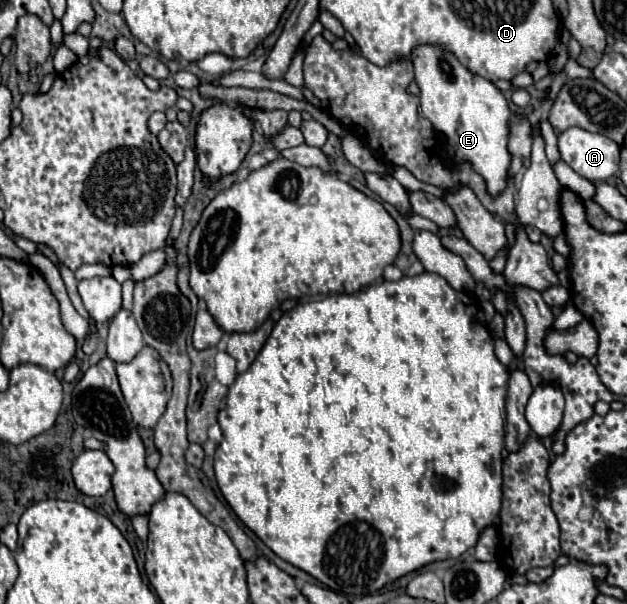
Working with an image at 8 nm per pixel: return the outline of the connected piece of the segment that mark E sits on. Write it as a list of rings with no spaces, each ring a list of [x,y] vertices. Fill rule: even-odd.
[[[419,46],[413,52],[413,66],[415,66],[415,82],[421,90],[421,114],[433,124],[433,128],[445,136],[447,142],[447,154],[455,164],[471,164],[473,172],[481,174],[487,186],[487,192],[491,198],[497,198],[509,182],[509,166],[511,166],[511,154],[507,148],[509,142],[509,120],[511,110],[505,100],[505,96],[493,86],[493,82],[465,70],[461,62],[447,50],[439,46]]]

